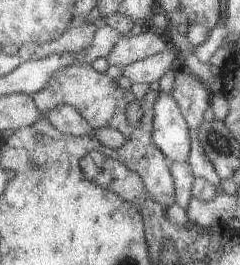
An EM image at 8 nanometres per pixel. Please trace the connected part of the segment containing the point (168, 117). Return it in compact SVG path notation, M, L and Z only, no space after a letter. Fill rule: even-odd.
M157 91L153 103L151 141L170 161L185 161L189 157L190 135L179 106L171 94Z

